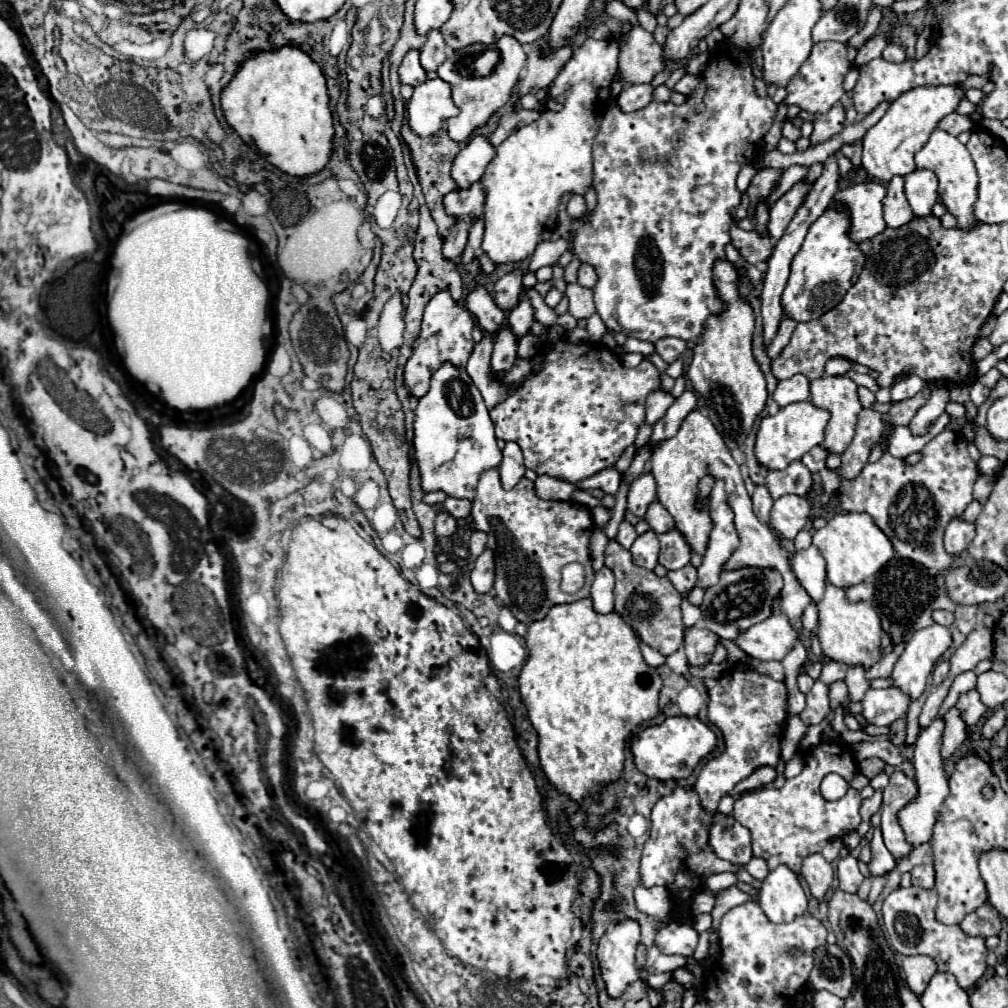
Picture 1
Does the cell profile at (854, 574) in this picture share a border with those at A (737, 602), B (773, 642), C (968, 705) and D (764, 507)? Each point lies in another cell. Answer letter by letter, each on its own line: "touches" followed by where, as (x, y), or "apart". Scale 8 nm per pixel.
A: apart
B: apart
C: apart
D: apart

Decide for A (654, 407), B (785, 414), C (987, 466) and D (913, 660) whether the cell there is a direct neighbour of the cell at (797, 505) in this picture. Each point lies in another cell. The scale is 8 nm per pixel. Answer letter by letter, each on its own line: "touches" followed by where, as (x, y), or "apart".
A: apart
B: apart
C: apart
D: apart

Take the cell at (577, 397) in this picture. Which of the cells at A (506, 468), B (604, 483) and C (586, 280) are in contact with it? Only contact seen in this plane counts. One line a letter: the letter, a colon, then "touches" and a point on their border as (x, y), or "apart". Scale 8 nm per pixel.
A: touches (520, 451)
B: touches (594, 474)
C: apart

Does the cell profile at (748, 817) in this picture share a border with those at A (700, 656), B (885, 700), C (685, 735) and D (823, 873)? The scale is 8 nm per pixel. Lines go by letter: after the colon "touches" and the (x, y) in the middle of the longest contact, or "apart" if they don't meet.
A: apart
B: apart
C: apart
D: touches (804, 858)

